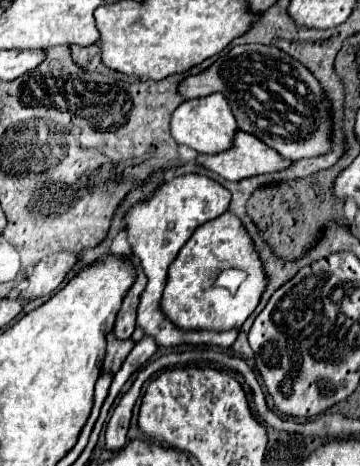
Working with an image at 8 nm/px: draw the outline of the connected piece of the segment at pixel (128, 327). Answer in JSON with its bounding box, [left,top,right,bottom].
[114,264,146,340]

